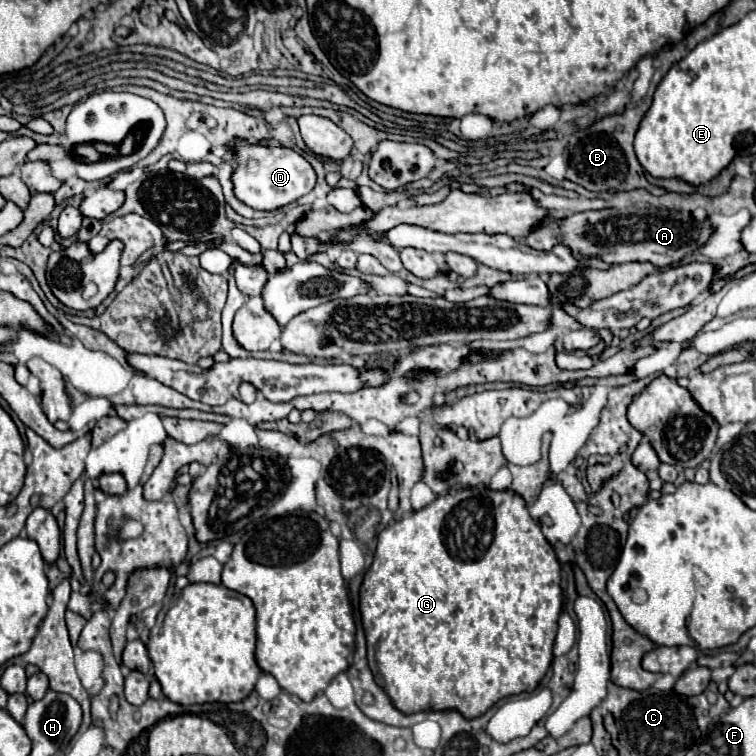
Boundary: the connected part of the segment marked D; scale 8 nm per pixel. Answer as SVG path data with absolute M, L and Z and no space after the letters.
M233 139L227 143L235 151L237 167L231 173L233 193L245 205L259 211L275 211L281 209L299 197L307 195L315 187L315 171L311 163L293 149L287 147L267 147L259 143L251 143L247 139Z

